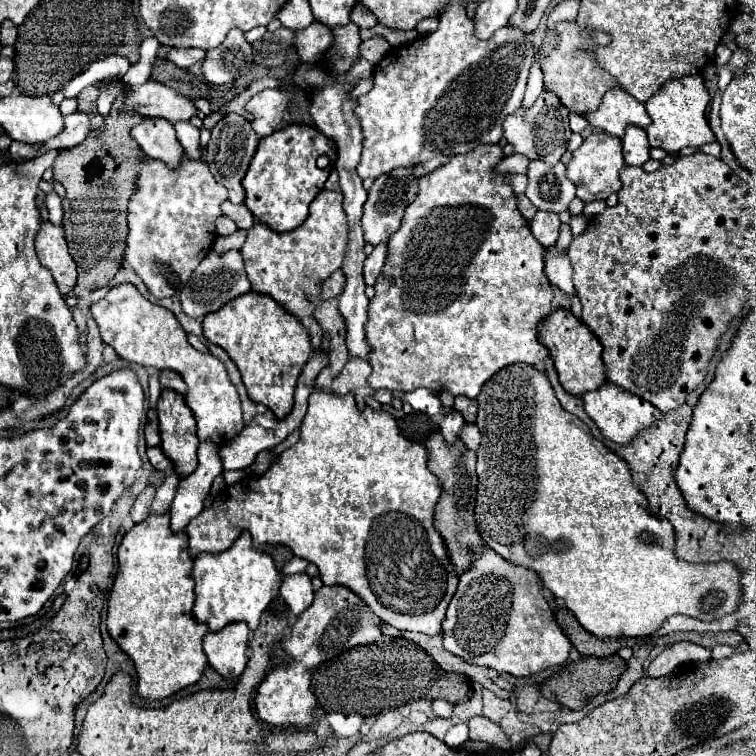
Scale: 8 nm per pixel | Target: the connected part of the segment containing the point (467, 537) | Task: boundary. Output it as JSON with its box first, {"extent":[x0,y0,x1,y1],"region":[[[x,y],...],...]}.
{"extent":[424,430,486,576],"region":[[[438,430],[424,442],[424,446],[428,450],[428,470],[438,476],[442,486],[442,494],[434,506],[434,526],[446,544],[448,560],[454,564],[454,570],[460,576],[464,570],[470,568],[474,550],[478,550],[480,546],[486,546],[486,542],[480,538],[480,532],[474,520],[476,452],[468,450],[464,442],[460,442],[460,438],[452,446],[448,446]]]}

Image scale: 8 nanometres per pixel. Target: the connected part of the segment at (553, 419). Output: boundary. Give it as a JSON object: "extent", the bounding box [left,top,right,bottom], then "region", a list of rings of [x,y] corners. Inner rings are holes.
{"extent":[478,364,744,638],"region":[[[510,364],[506,368],[502,368],[500,372],[496,372],[482,388],[478,400],[478,428],[484,430],[484,422],[488,422],[488,418],[492,418],[492,414],[496,414],[496,406],[508,406],[508,410],[516,410],[516,406],[520,406],[520,414],[528,414],[528,418],[532,418],[532,446],[536,446],[536,494],[532,494],[532,506],[528,506],[528,510],[524,510],[524,538],[520,538],[520,542],[500,542],[500,546],[496,546],[496,552],[500,552],[502,558],[510,560],[516,566],[534,570],[540,580],[542,586],[546,586],[556,598],[564,600],[566,608],[576,616],[576,620],[594,636],[598,638],[614,638],[614,636],[626,636],[626,638],[646,638],[650,634],[654,634],[662,622],[670,616],[676,614],[686,614],[692,618],[700,618],[700,620],[714,620],[714,618],[722,618],[726,614],[734,614],[738,610],[738,604],[742,600],[742,584],[740,584],[740,576],[744,574],[744,570],[736,568],[732,562],[716,562],[716,564],[690,564],[686,560],[678,560],[676,558],[676,530],[674,526],[664,518],[664,516],[656,516],[652,512],[648,512],[648,502],[644,498],[644,494],[634,486],[632,482],[632,474],[628,470],[628,464],[618,458],[610,448],[604,446],[602,440],[594,438],[590,428],[574,414],[568,414],[568,410],[564,410],[552,390],[552,384],[548,380],[548,376],[540,370],[536,370],[530,364]]]}

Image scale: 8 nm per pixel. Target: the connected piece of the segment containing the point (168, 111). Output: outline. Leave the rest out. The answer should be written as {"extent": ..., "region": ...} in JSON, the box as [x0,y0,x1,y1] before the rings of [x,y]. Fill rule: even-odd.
{"extent":[122,80,198,124],"region":[[[148,80],[140,86],[126,86],[122,110],[136,112],[146,118],[160,116],[172,124],[178,120],[190,120],[190,116],[198,112],[192,100],[180,96],[156,80]]]}

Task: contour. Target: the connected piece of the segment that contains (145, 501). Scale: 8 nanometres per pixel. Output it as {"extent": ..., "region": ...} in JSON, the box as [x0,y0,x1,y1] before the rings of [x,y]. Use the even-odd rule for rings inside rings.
{"extent":[130,484,156,522],"region":[[[148,484],[148,486],[140,492],[140,496],[136,498],[136,502],[134,502],[132,510],[130,510],[130,516],[132,516],[134,522],[142,522],[142,520],[150,514],[150,506],[152,506],[154,494],[156,494],[156,488],[154,488],[152,484]]]}

